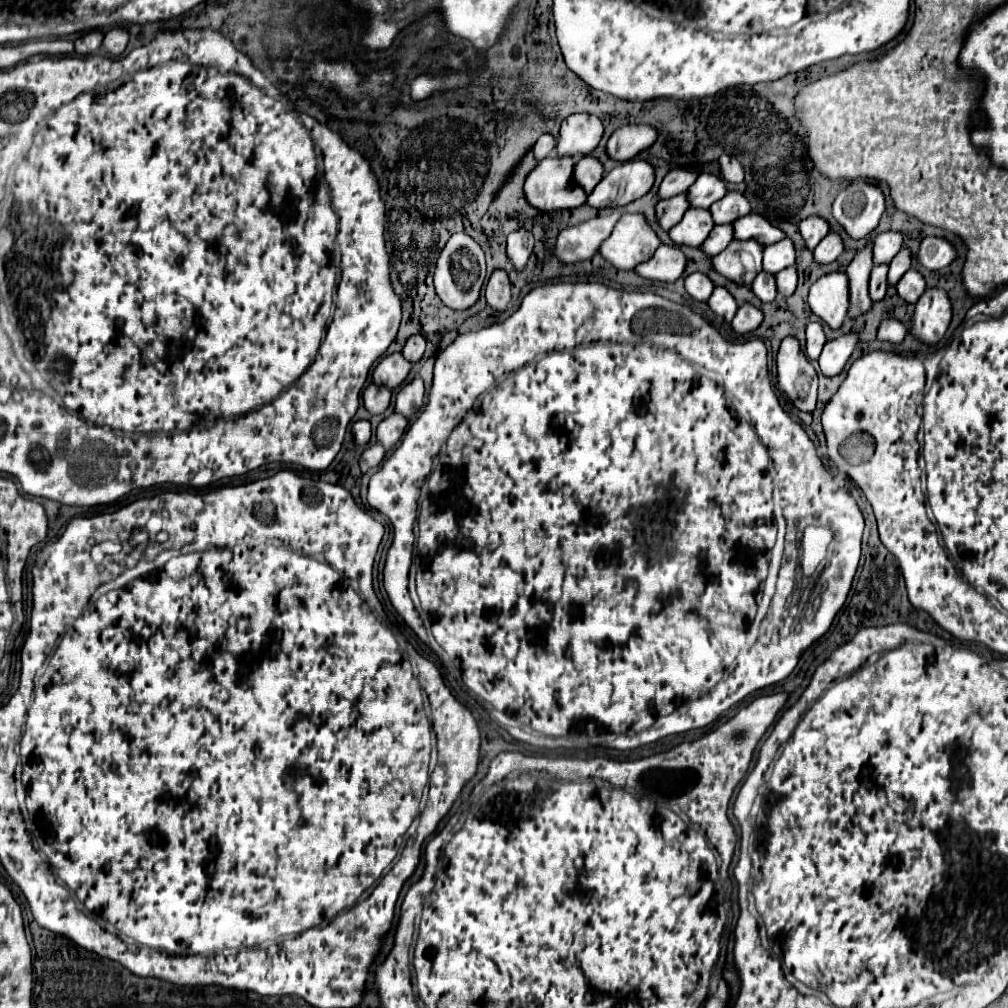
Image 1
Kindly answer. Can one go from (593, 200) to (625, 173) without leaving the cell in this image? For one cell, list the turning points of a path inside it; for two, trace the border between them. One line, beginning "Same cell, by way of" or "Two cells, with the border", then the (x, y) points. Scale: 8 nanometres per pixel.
Same cell, by way of (605, 182)

